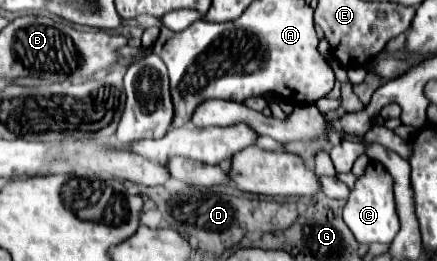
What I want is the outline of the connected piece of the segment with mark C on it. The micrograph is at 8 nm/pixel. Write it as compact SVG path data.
M371 161L367 165L365 175L357 179L357 183L351 189L351 195L347 199L347 205L343 209L343 219L359 243L363 243L363 245L373 245L373 243L391 245L391 241L395 239L395 233L399 231L399 219L397 219L395 201L393 201L393 179L387 173L387 169L383 169L381 163Z

